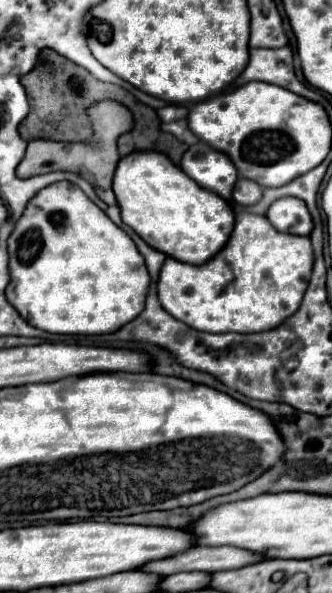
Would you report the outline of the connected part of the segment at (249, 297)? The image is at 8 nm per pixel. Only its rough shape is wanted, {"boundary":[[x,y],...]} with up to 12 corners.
{"boundary":[[241,212],[207,264],[167,258],[157,294],[199,332],[297,312],[307,236]]}

